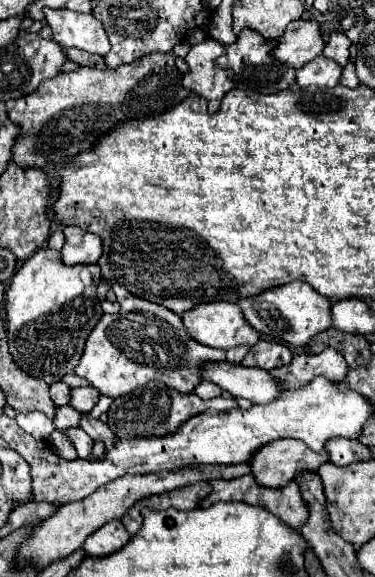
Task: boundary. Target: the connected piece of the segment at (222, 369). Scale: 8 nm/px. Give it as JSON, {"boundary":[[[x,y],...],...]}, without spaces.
{"boundary":[[[232,362],[206,364],[204,378],[230,392],[234,398],[246,398],[252,404],[266,404],[282,396],[284,388],[274,384],[270,372],[262,368],[246,368]]]}

